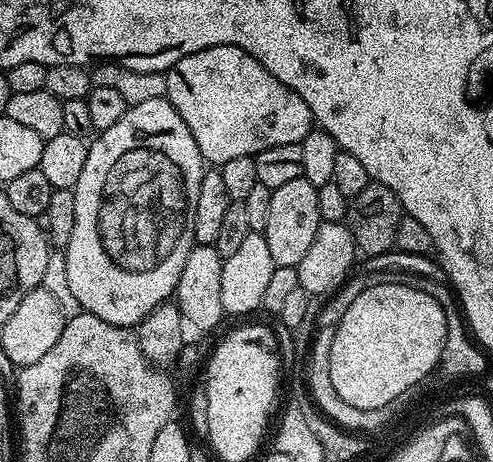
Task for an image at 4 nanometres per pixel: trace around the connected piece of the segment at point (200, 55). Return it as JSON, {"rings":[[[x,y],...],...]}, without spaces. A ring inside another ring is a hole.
{"rings":[[[231,45],[208,47],[204,51],[196,51],[192,55],[184,55],[180,63],[167,69],[166,100],[176,107],[180,119],[188,123],[188,131],[192,131],[192,139],[196,139],[196,147],[200,147],[203,162],[214,167],[228,163],[228,159],[254,157],[260,151],[268,151],[268,147],[284,147],[285,145],[301,145],[308,136],[315,120],[310,114],[308,103],[296,95],[272,71],[268,71],[248,51]]]}

